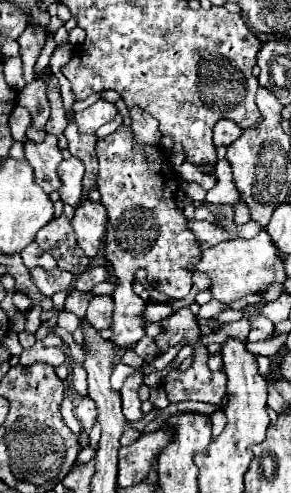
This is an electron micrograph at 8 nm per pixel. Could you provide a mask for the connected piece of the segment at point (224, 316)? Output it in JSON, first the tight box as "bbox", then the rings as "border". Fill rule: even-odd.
{"bbox":[214,309,244,323],"border":[[[224,309],[218,315],[214,315],[214,319],[220,321],[220,323],[232,323],[232,321],[242,319],[242,317],[244,317],[244,313],[242,311],[234,311],[234,309]]]}

